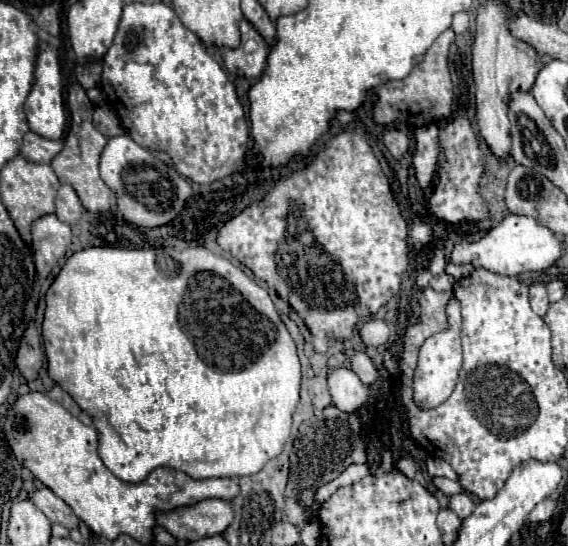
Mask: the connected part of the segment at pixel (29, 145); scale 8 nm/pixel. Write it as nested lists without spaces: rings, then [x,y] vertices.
[[[27,132],[23,136],[23,144],[21,144],[21,156],[25,156],[27,160],[33,162],[45,162],[49,164],[53,160],[53,156],[57,156],[63,148],[61,140],[47,140],[35,132]]]

